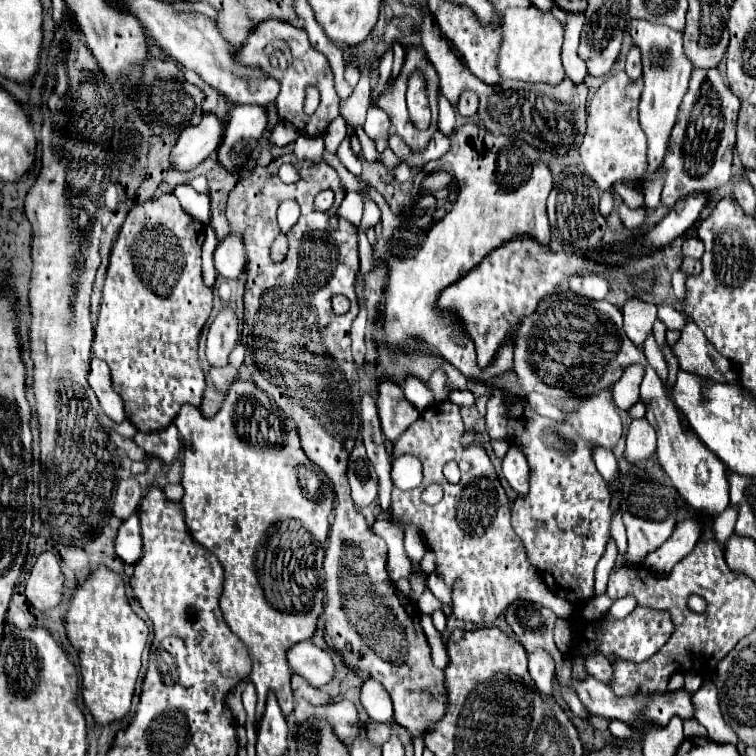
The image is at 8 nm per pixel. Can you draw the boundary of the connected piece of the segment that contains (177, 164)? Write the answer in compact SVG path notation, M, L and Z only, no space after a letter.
M204 114L198 126L186 128L170 154L170 164L178 172L188 172L206 160L222 142L224 124L214 114Z

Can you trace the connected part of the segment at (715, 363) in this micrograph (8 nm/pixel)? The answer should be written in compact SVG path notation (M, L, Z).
M692 320L686 322L682 336L674 346L674 352L684 372L706 376L720 384L738 384L738 376L732 362L728 362L728 358L724 358L708 342L708 338L704 338L700 328Z

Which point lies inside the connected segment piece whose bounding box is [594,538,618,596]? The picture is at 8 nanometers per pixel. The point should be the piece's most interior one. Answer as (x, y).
(606, 563)

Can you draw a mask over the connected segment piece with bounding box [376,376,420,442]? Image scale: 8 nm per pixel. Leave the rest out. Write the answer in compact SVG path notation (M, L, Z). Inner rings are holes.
M386 376L380 378L376 404L382 422L382 432L392 442L396 442L396 438L400 438L400 434L420 416L420 410L416 410L416 406L412 406L404 398L402 388Z

